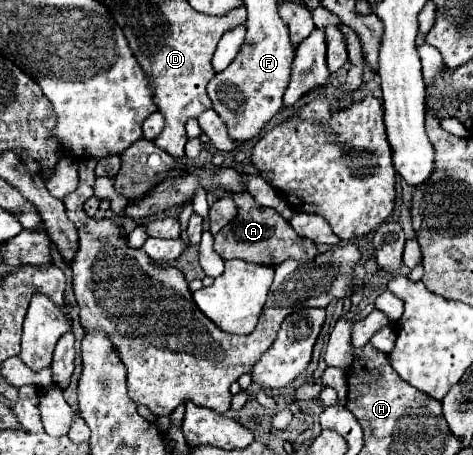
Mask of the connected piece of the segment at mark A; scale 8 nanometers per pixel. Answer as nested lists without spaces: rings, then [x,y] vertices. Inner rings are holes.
[[[234,193],[232,197],[238,205],[238,217],[214,237],[214,249],[222,259],[242,259],[248,263],[276,267],[286,259],[312,259],[318,255],[316,245],[310,239],[296,235],[292,225],[278,211],[260,207],[250,193]]]

